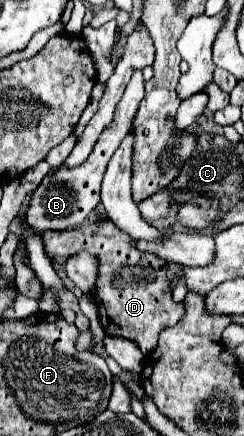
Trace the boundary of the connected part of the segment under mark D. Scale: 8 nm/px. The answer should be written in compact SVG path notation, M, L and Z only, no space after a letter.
M108 220L100 226L84 224L80 228L62 230L62 232L48 230L48 232L44 232L44 244L46 244L46 254L50 258L56 258L60 264L64 264L70 254L76 254L80 250L88 250L94 256L98 256L100 276L98 276L98 290L96 290L94 300L96 300L96 306L98 306L98 312L100 312L100 322L102 322L104 330L110 332L110 336L122 336L122 338L136 342L138 348L146 356L156 348L158 332L168 328L168 326L174 326L178 320L184 318L184 302L174 302L174 298L172 298L172 284L168 284L168 268L166 268L164 260L160 260L158 256L152 256L150 252L140 252L132 244L132 238L122 234Z

